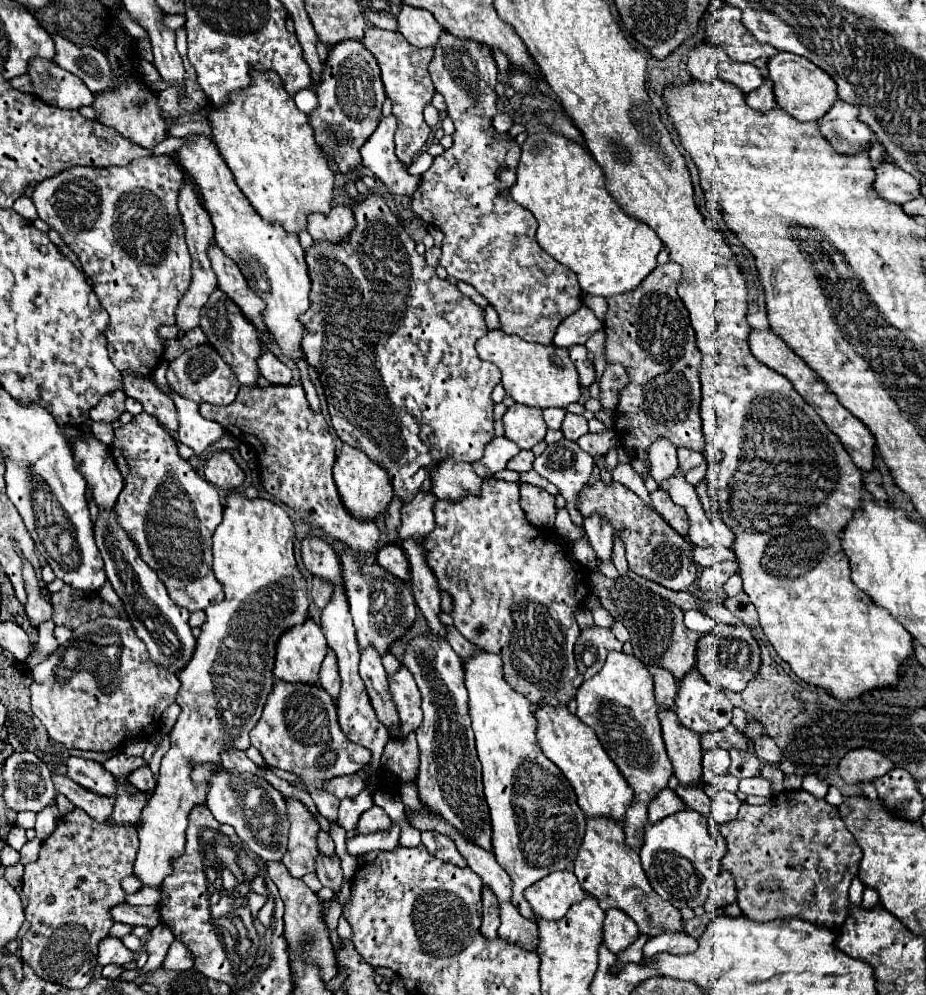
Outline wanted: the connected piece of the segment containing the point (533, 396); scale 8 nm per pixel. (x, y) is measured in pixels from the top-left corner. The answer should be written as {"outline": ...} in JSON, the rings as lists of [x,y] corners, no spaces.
{"outline":[[[501,329],[489,331],[485,337],[477,341],[477,355],[483,361],[491,361],[501,371],[501,381],[507,391],[515,399],[515,403],[527,407],[567,407],[575,403],[581,395],[577,369],[567,357],[567,349],[559,349],[555,345],[535,345],[523,341],[517,335],[507,335]]]}

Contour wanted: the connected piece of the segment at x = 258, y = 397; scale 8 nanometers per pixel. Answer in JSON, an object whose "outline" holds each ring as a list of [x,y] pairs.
{"outline":[[[269,385],[255,389],[241,387],[231,405],[199,405],[199,413],[205,419],[219,423],[241,443],[253,447],[261,485],[269,495],[295,509],[295,513],[303,519],[315,523],[315,527],[319,527],[323,533],[349,545],[353,553],[369,555],[377,547],[379,529],[375,521],[355,521],[339,501],[331,473],[335,465],[335,441],[329,433],[325,417],[309,407],[301,385]]]}

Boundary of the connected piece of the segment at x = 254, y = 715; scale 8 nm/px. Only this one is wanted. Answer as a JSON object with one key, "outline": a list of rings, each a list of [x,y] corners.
{"outline":[[[231,495],[227,499],[227,507],[223,511],[223,521],[213,533],[213,575],[223,585],[223,601],[211,605],[205,615],[205,623],[201,625],[201,635],[197,637],[195,653],[191,661],[177,673],[181,681],[181,689],[177,693],[177,705],[181,707],[181,715],[173,725],[171,749],[165,753],[159,769],[159,779],[153,797],[141,813],[141,823],[137,827],[139,833],[139,851],[135,857],[133,875],[141,881],[143,887],[159,889],[163,879],[171,875],[173,859],[183,855],[185,849],[185,829],[187,817],[193,807],[205,805],[207,785],[195,785],[191,781],[191,769],[201,763],[211,763],[221,767],[221,753],[229,749],[247,751],[249,731],[257,725],[265,701],[273,689],[273,665],[275,665],[275,647],[285,631],[295,625],[301,625],[309,617],[309,601],[307,601],[307,583],[297,569],[297,561],[293,555],[293,539],[295,529],[289,515],[275,503],[267,499],[247,499],[243,495]]]}

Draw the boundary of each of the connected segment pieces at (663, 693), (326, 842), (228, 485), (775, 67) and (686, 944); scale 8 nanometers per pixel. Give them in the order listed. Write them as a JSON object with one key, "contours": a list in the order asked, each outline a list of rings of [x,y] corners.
{"contours":[[[[647,665],[647,671],[651,673],[655,681],[655,701],[661,709],[673,709],[675,707],[675,693],[677,693],[677,679],[671,671],[655,665]]],[[[323,829],[317,833],[317,849],[319,849],[321,853],[325,853],[325,855],[335,855],[333,839],[331,839],[331,835],[329,835],[327,831],[323,831]]],[[[217,451],[211,459],[205,461],[205,479],[219,489],[231,491],[245,481],[245,473],[229,455],[229,451]]],[[[779,51],[775,57],[769,59],[767,73],[769,73],[769,77],[771,77],[773,85],[775,85],[773,89],[775,89],[777,105],[785,113],[795,117],[797,121],[817,121],[837,101],[835,81],[823,69],[813,65],[809,59]]],[[[663,933],[659,937],[651,937],[643,947],[643,961],[653,963],[657,953],[671,953],[671,955],[687,955],[697,949],[697,939],[689,937],[687,933]]]]}

